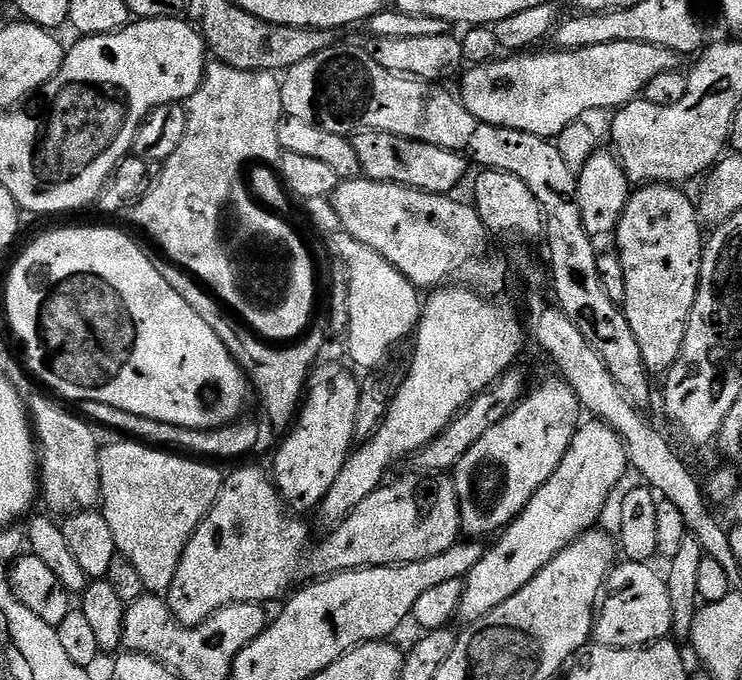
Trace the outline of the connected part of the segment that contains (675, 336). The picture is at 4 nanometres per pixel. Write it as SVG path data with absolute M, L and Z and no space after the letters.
M648 182L629 195L626 202L626 210L622 214L622 218L618 222L616 231L614 233L614 251L617 256L620 257L622 262L622 274L626 278L626 284L624 286L624 299L622 301L622 307L624 309L624 316L630 322L630 330L634 330L634 338L638 338L638 350L642 350L642 358L646 362L646 366L653 372L660 372L660 374L667 373L669 368L673 368L676 365L676 359L680 357L680 351L682 350L682 342L686 338L686 326L688 325L688 319L690 318L690 310L694 306L696 301L696 295L698 294L698 286L700 285L700 263L704 257L704 245L705 241L700 240L700 228L702 229L702 220L698 215L697 205L684 192L679 192L679 187L673 186L668 182Z

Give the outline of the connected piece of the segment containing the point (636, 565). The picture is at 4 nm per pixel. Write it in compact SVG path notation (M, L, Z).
M620 562L604 580L603 589L598 597L598 607L594 613L592 640L603 648L642 648L657 640L669 639L672 631L670 614L670 594L666 590L666 579L652 569L648 562Z

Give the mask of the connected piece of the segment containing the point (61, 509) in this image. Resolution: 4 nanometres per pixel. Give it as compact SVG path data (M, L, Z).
M36 396L32 400L30 400L30 419L32 422L32 426L34 429L34 439L36 441L36 447L38 449L38 492L39 495L42 497L42 504L44 500L44 504L49 513L53 517L56 518L67 518L69 516L73 516L74 514L78 514L79 512L91 512L93 509L97 507L101 503L100 499L100 454L102 451L102 444L99 444L96 441L96 432L91 423L87 419L81 418L75 411L67 412L64 408L55 408L54 405L51 404L50 401L47 400L44 396Z

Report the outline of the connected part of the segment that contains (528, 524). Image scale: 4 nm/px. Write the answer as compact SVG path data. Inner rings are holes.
M584 422L577 428L558 470L550 474L550 478L530 498L530 502L520 511L520 515L499 533L496 545L487 553L481 555L476 565L469 570L464 580L464 593L458 613L459 619L465 625L476 624L486 614L490 614L506 598L514 598L522 586L526 586L535 578L545 566L556 557L559 552L566 550L566 546L573 544L584 532L593 531L608 504L608 495L620 484L620 479L630 472L628 455L624 449L624 442L619 434L603 422Z

